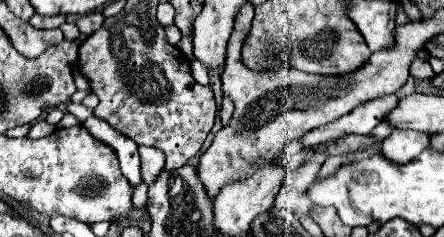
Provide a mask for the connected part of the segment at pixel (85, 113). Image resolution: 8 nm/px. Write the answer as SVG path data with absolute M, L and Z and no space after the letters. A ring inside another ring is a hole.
M71 102L67 107L67 111L73 114L81 123L87 120L87 118L93 116L93 110L87 108L82 103L75 104Z

